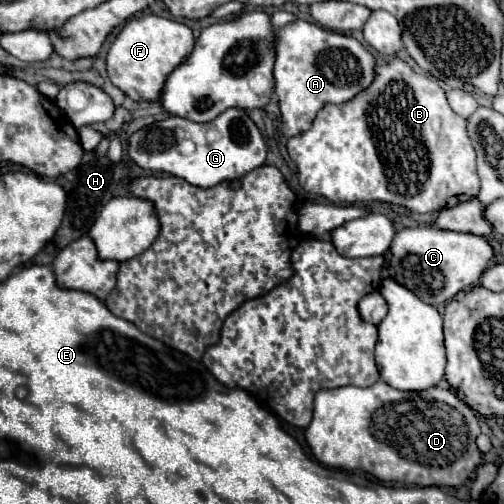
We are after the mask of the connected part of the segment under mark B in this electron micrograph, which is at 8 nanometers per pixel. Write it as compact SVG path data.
M398 59L378 65L374 83L352 101L324 105L306 133L288 139L288 155L298 165L298 179L306 191L344 205L384 201L408 207L414 213L430 213L470 201L480 191L476 153L472 141L468 141L466 121L450 109L436 79L414 73Z

